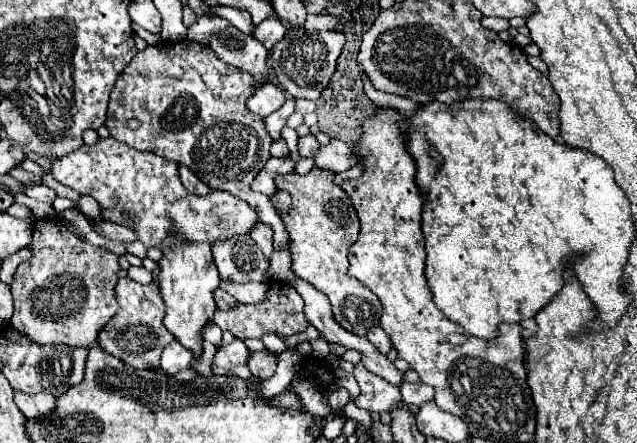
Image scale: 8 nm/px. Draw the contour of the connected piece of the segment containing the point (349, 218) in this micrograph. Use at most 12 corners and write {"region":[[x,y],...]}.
{"region":[[313,168],[275,180],[293,272],[329,298],[357,336],[383,306],[347,274],[359,236],[353,202]]}

